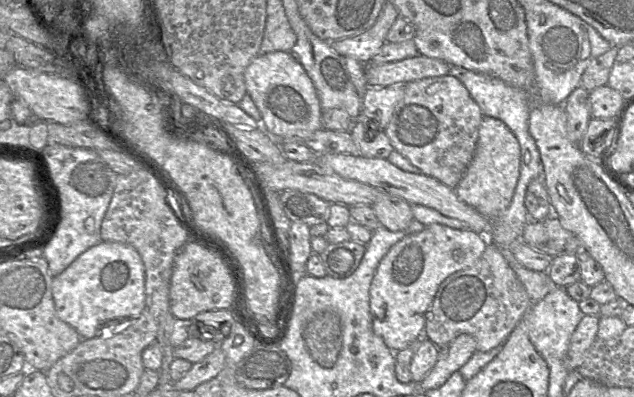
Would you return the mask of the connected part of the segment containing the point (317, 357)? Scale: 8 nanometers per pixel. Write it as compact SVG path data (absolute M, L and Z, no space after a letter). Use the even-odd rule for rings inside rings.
M333 311L319 313L307 323L303 339L314 361L323 368L332 368L343 342L339 315Z

